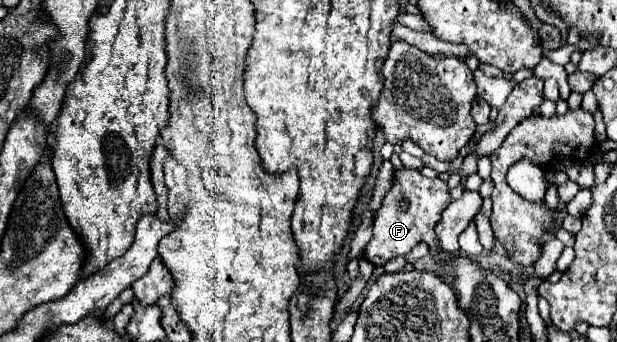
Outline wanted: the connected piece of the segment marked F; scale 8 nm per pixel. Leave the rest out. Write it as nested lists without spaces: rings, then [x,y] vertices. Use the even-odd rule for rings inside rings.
[[[408,168],[396,172],[392,190],[386,194],[380,210],[376,212],[374,236],[366,246],[364,258],[378,266],[384,266],[390,258],[408,254],[420,242],[430,246],[430,254],[440,254],[442,246],[438,244],[434,226],[438,224],[438,220],[442,218],[442,212],[446,210],[446,206],[450,202],[452,202],[452,198],[448,194],[448,184],[442,182],[440,178],[434,178],[434,180],[424,178],[418,170],[408,170]],[[402,200],[408,202],[408,210],[400,208]]]

